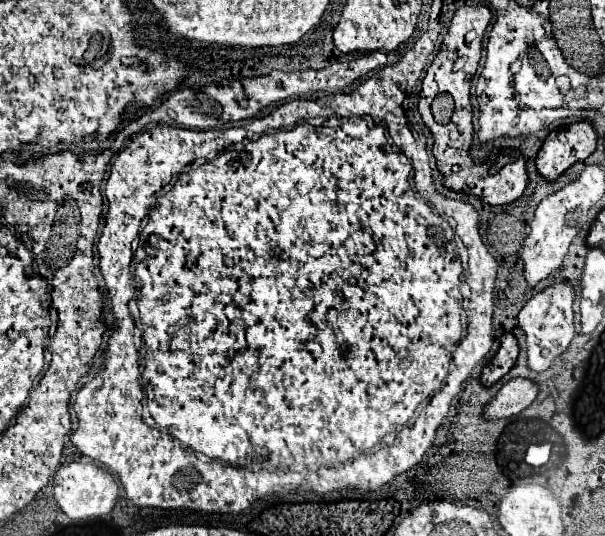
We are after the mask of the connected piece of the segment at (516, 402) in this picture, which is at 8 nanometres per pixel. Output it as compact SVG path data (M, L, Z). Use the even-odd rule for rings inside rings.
M525 377L509 379L501 387L497 397L489 401L489 405L485 407L483 413L485 413L485 417L491 417L491 419L513 417L513 415L521 413L523 409L527 409L535 401L537 393L539 393L539 383L525 379Z

